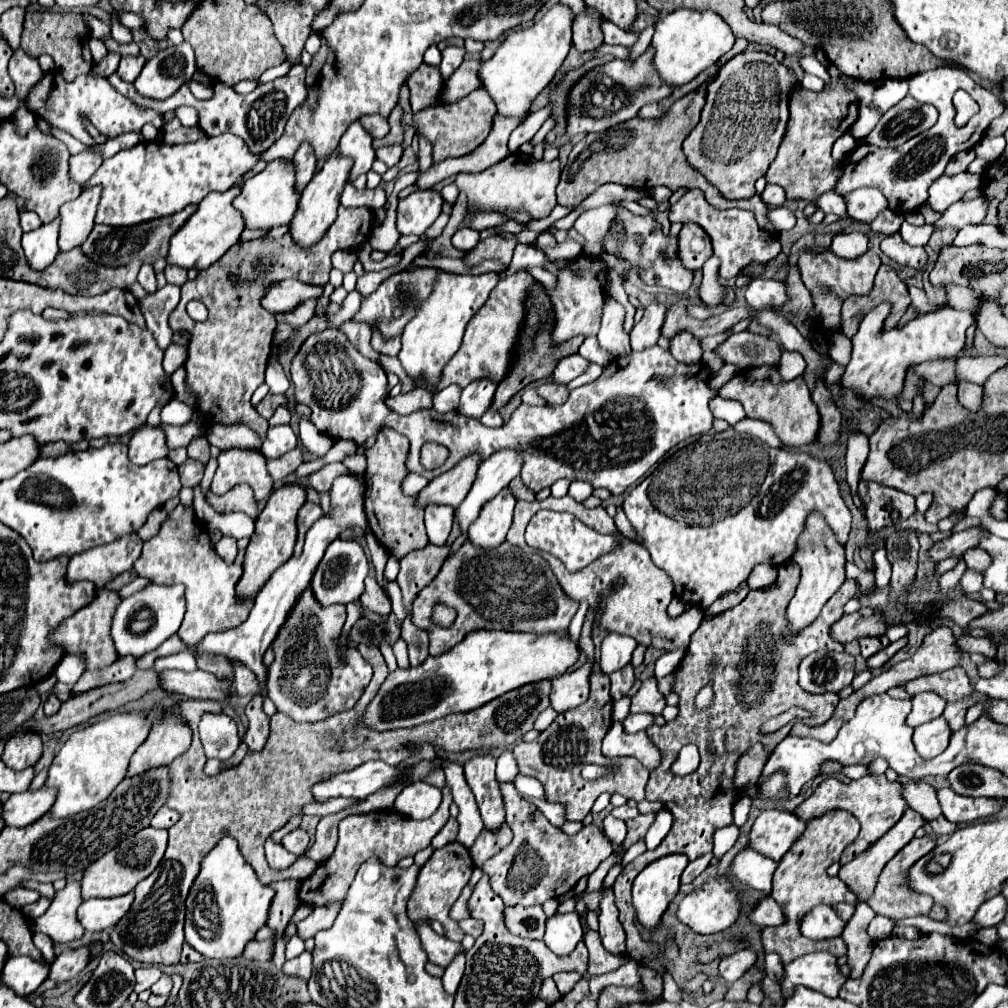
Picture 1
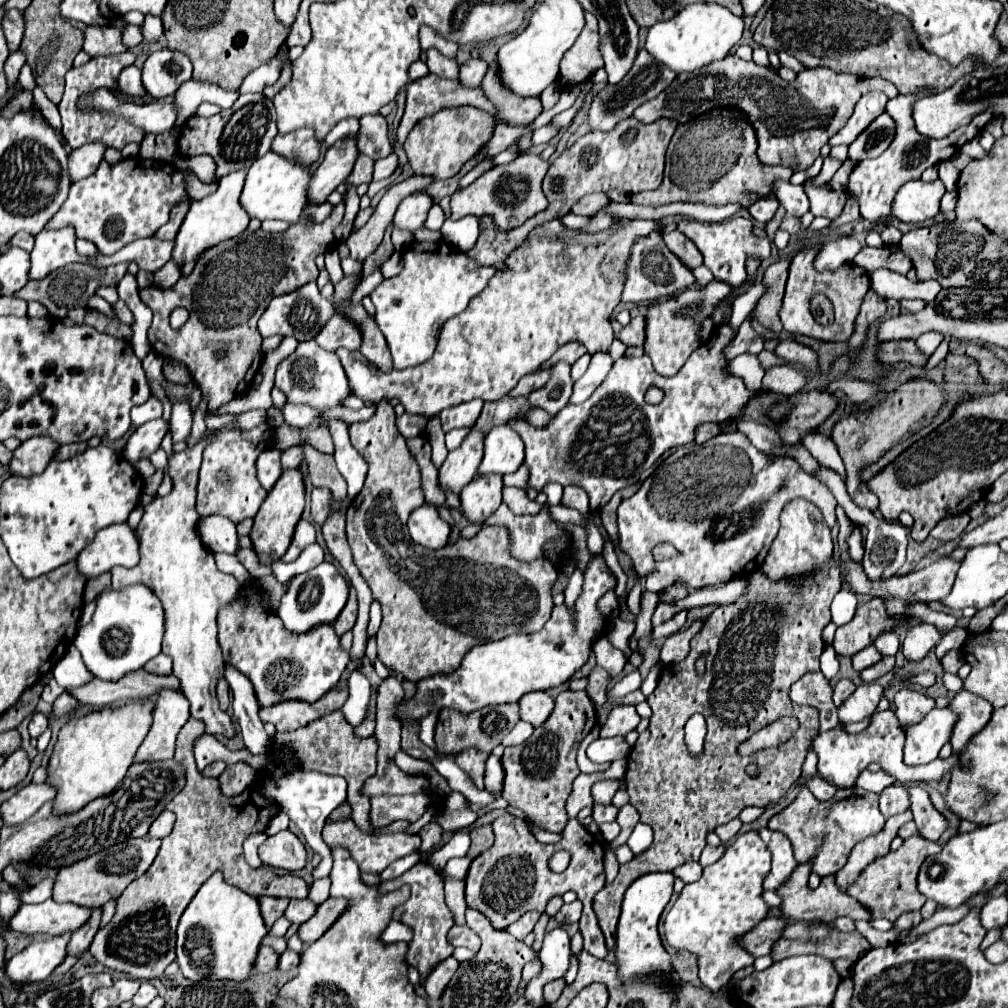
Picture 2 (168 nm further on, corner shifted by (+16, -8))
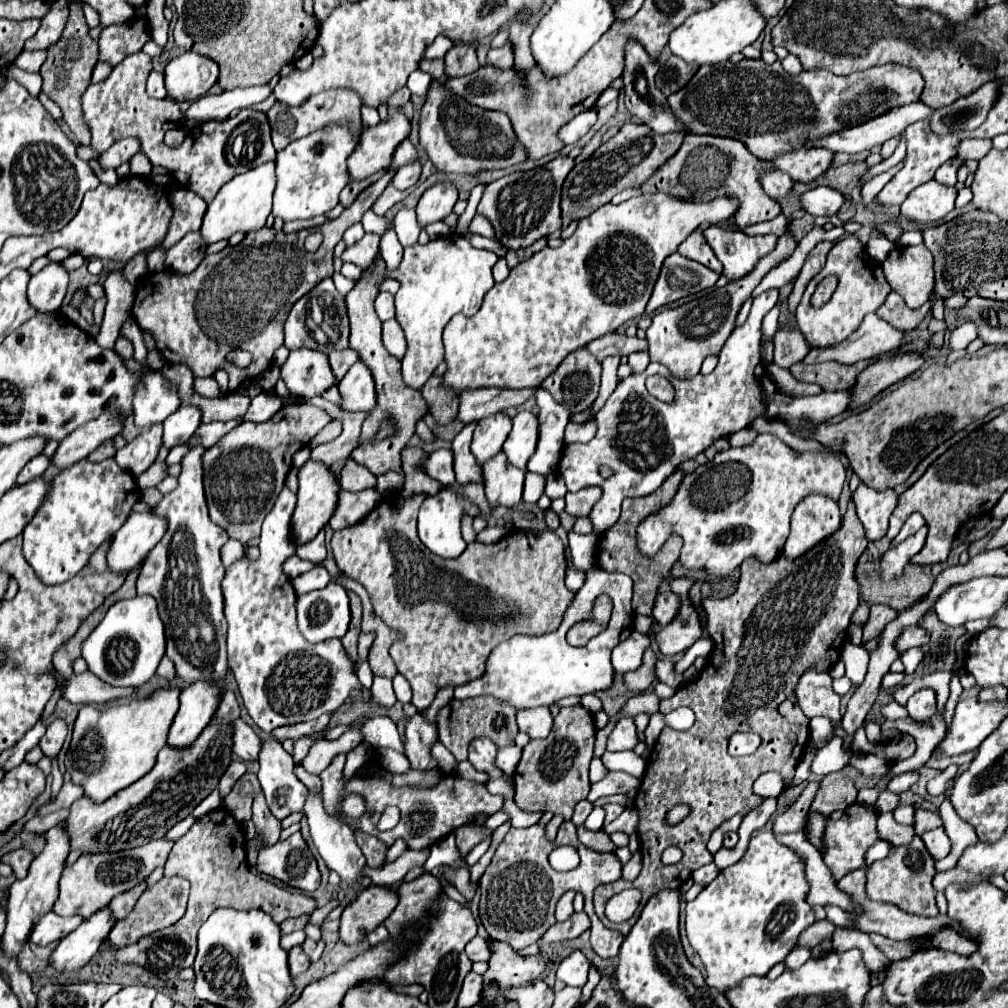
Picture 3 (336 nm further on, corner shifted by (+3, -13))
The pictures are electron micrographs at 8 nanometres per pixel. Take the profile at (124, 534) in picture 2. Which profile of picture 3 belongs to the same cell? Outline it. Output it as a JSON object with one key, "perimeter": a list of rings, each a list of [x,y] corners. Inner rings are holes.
{"perimeter":[[[133,513],[129,521],[113,535],[107,551],[107,565],[113,573],[127,573],[141,565],[149,551],[161,541],[165,519],[155,513]]]}

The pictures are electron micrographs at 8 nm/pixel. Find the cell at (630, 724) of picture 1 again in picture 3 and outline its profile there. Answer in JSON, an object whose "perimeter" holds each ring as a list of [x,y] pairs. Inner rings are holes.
{"perimeter":[[[605,751],[601,759],[603,759],[603,765],[611,771],[625,771],[633,777],[643,777],[645,759],[635,755],[635,751],[617,751],[617,753]]]}

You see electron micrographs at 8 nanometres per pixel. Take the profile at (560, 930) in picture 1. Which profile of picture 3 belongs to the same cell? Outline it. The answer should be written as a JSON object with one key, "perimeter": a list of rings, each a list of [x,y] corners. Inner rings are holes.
{"perimeter":[[[575,949],[569,957],[565,957],[559,963],[557,979],[567,986],[583,987],[587,983],[587,973],[589,973],[589,961],[579,949]]]}

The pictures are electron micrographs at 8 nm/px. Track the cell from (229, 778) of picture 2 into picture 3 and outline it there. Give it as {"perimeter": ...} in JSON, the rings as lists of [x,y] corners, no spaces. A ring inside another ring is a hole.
{"perimeter":[[[245,773],[231,789],[229,797],[223,799],[225,807],[235,815],[237,821],[247,821],[251,819],[251,807],[255,795],[261,791],[259,779],[255,773]]]}

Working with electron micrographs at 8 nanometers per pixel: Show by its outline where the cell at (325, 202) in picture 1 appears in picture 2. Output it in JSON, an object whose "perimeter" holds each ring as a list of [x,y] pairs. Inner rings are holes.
{"perimeter":[[[348,136],[348,140],[340,140],[340,144],[332,144],[326,150],[322,164],[314,170],[308,190],[310,204],[322,204],[338,184],[346,182],[350,176],[356,158],[360,156],[356,136]]]}

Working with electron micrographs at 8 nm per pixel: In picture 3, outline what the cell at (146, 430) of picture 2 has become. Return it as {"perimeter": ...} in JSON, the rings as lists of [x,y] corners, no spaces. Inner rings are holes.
{"perimeter":[[[179,407],[165,423],[163,423],[163,447],[171,449],[189,441],[189,437],[197,431],[201,421],[201,411],[197,407]]]}

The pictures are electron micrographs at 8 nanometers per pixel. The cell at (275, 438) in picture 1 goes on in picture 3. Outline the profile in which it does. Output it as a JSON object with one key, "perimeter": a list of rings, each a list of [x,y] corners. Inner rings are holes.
{"perimeter":[[[285,485],[275,507],[263,521],[261,557],[257,561],[241,559],[231,565],[223,579],[225,619],[229,623],[227,653],[229,667],[237,679],[243,703],[251,719],[267,733],[281,725],[313,721],[323,713],[335,713],[349,693],[361,687],[355,675],[355,661],[339,639],[309,643],[297,629],[295,591],[281,563],[295,555],[291,537],[291,513],[295,493]]]}

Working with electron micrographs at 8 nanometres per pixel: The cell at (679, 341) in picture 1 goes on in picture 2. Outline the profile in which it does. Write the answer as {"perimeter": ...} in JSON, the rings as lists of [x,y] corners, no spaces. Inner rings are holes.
{"perimeter":[[[712,280],[702,288],[688,288],[678,296],[668,298],[660,304],[650,304],[646,310],[646,340],[644,340],[644,354],[652,358],[654,368],[662,376],[674,376],[690,354],[700,346],[700,334],[696,328],[712,316],[714,308],[732,292],[734,288],[726,282]]]}

